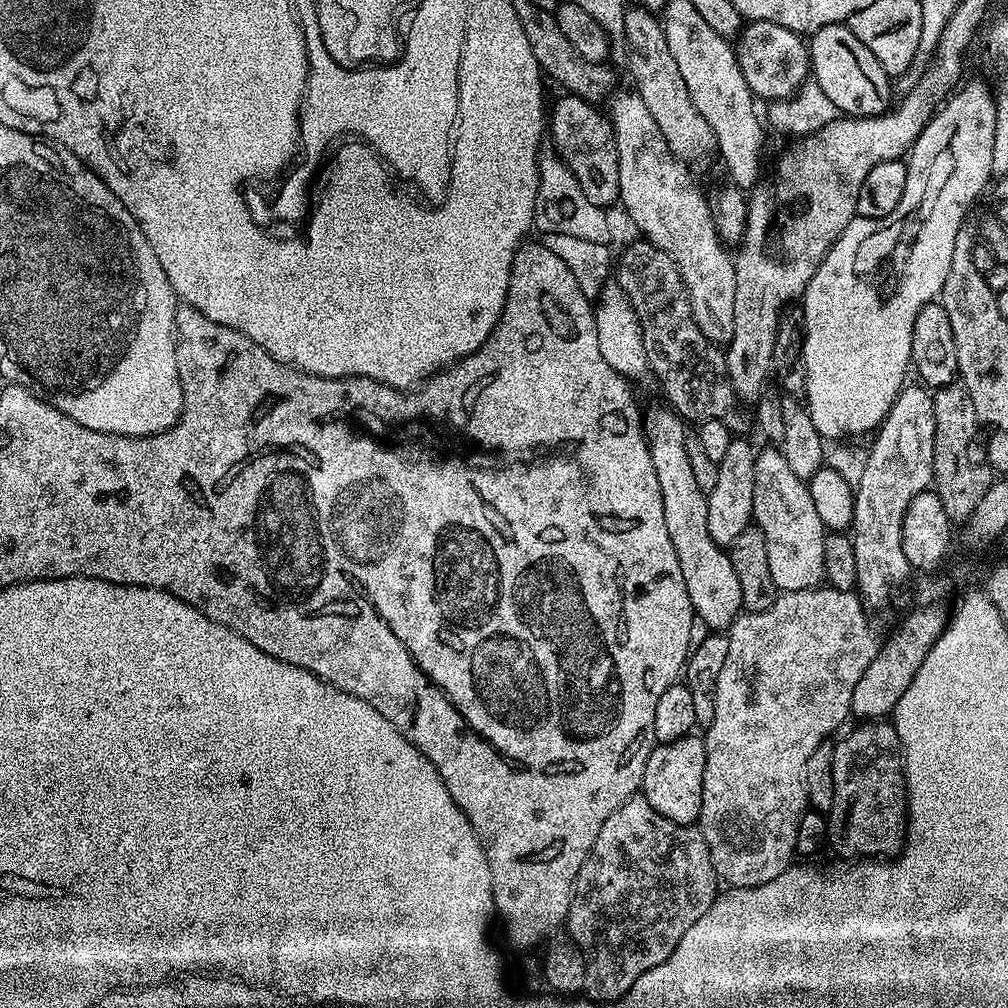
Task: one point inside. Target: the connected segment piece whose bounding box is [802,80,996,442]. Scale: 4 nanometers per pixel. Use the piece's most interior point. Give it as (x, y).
(859, 311)

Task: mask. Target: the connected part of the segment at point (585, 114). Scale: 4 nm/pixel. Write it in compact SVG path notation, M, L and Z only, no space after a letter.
M560 94L556 105L551 105L552 140L556 153L562 158L564 165L578 178L586 198L594 202L594 206L607 209L608 204L616 204L620 198L618 186L618 150L612 129L611 119L603 111L600 112L591 100L580 96Z

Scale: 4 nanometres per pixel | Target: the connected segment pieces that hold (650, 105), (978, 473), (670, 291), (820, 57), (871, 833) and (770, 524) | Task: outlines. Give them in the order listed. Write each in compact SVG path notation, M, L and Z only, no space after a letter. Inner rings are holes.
M636 6L624 14L623 37L628 48L628 70L634 82L634 90L639 94L647 110L658 123L658 128L666 138L667 145L676 157L690 166L706 163L717 153L717 138L710 124L693 105L677 63L668 52L661 21L647 9Z
M953 382L947 388L935 389L934 420L934 490L946 506L946 514L953 525L960 526L974 514L978 502L994 483L994 469L986 459L986 448L982 443L980 419L974 410L974 398L964 389L963 383Z
M636 238L615 261L614 280L638 314L651 375L660 379L664 396L669 400L665 401L672 411L688 422L717 420L733 434L747 433L744 431L753 427L754 420L749 413L748 416L744 413L747 411L734 394L726 370L725 349L707 340L702 330L698 330L682 274L678 274L678 266L670 254L658 250L649 240Z
M847 23L822 26L817 32L811 33L807 45L814 82L822 86L822 94L826 94L830 102L834 102L837 113L848 118L859 118L883 116L889 111L893 103L893 81L886 74L886 70L882 70L878 58L874 58L874 54L870 54L870 50L866 50L862 42L858 42Z
M887 719L860 722L853 732L835 741L832 753L834 806L830 806L827 843L841 856L841 861L856 862L861 858L895 858L908 838L908 779L904 776L904 750L895 724Z
M776 446L761 447L756 454L754 466L754 510L752 518L755 527L762 530L766 538L766 554L770 554L770 578L774 578L781 593L797 592L807 588L819 588L824 578L824 537L826 529L818 516L817 507L811 498L809 485L786 463L783 451Z

